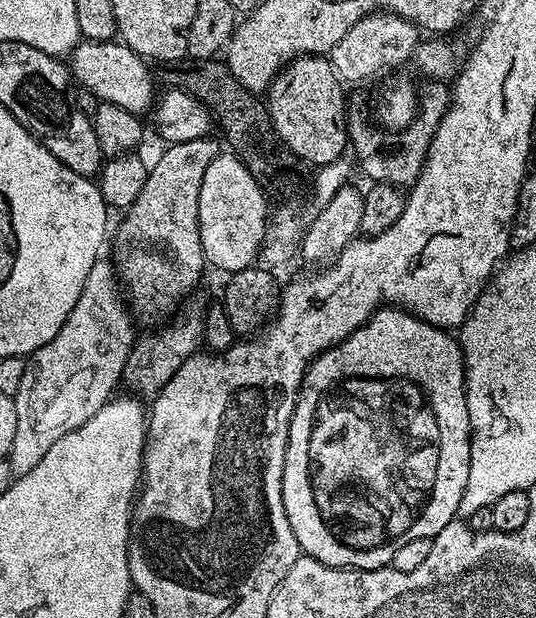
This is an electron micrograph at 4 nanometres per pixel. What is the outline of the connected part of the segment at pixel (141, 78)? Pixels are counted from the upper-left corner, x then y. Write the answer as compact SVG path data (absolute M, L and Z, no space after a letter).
M118 39L82 41L68 57L68 68L73 80L81 88L92 91L99 102L115 104L116 107L137 115L149 114L156 100L154 77L150 74L149 67L151 68L147 58L141 57L139 53L132 51Z

